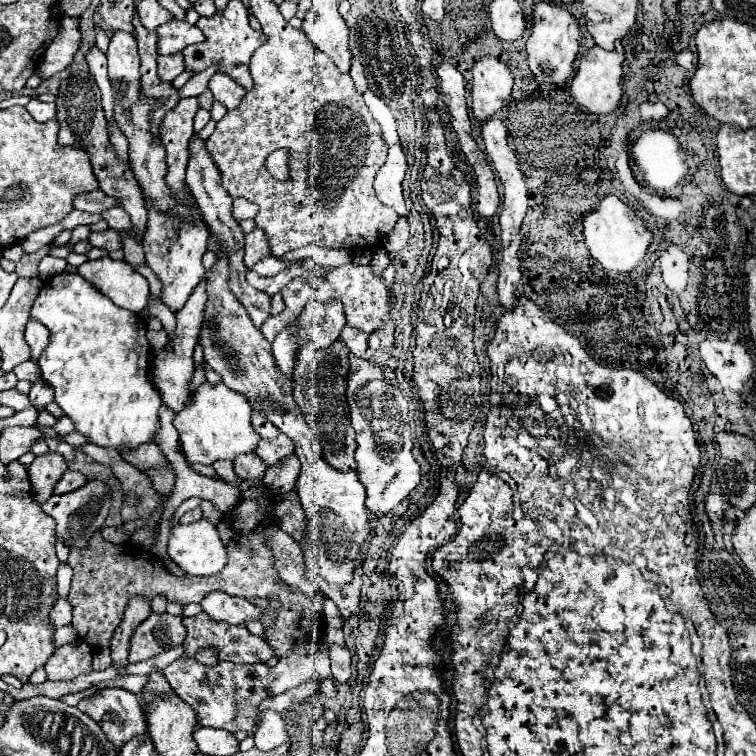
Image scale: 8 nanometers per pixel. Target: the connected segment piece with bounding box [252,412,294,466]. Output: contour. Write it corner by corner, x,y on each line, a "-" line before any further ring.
252,412
252,426
260,434
256,454
260,454
268,466
294,452
292,440
284,436
274,424
270,424
262,412

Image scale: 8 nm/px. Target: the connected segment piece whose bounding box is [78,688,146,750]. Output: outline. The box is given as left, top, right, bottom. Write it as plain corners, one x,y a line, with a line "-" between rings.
104,688
104,690
98,690
90,698
80,700
78,708
100,724
100,728
104,730
108,740
112,740
116,744
116,750
120,750
120,746
124,742
128,742
132,736
138,736
138,734
146,732
146,720
144,720
144,714
142,714
140,700
136,698
136,694
132,694
132,692
124,690
124,688

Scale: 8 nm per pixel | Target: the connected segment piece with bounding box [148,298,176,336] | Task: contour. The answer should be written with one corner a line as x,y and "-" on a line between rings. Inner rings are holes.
150,298
148,312
154,314
154,316
162,322
162,326
164,326
164,330
166,330
168,336
174,334
174,330
176,330
176,318
174,318
174,316
176,316
176,314
174,314
170,308
166,308
164,304
160,304
160,302
156,302
154,298

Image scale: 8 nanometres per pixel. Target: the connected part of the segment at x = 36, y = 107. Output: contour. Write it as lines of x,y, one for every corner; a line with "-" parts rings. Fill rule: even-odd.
34,98
26,104
26,110
32,114
32,118
36,122
48,122
56,116
56,104
44,104
44,102
38,102

